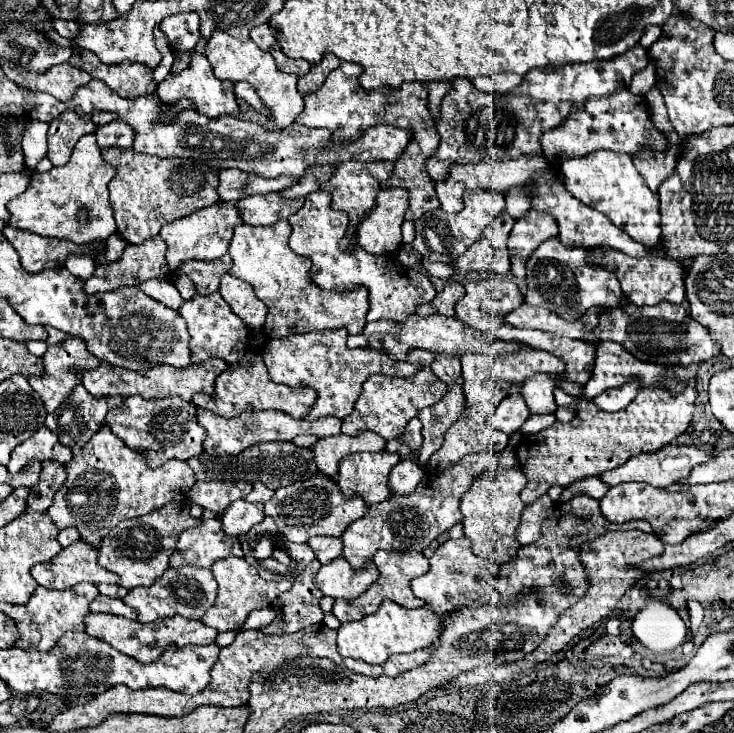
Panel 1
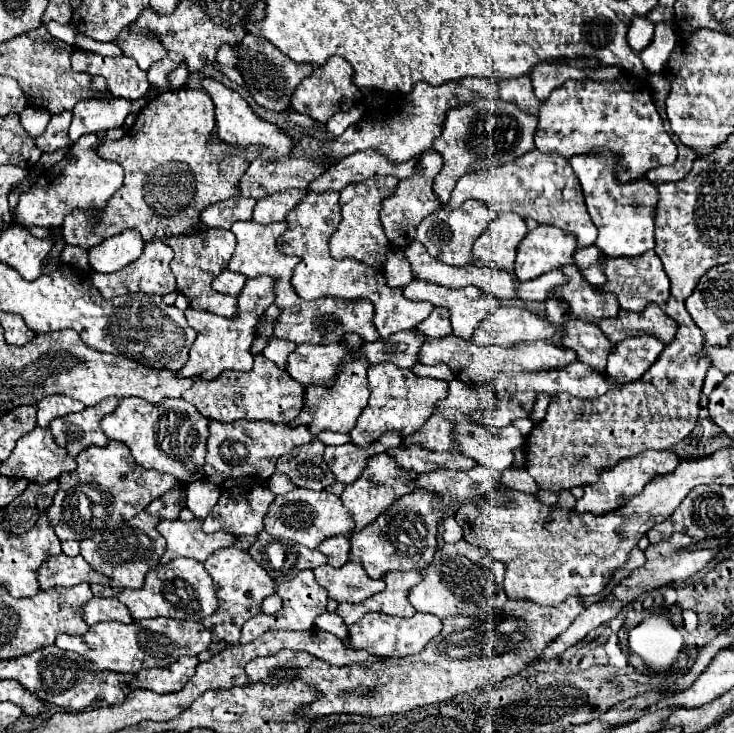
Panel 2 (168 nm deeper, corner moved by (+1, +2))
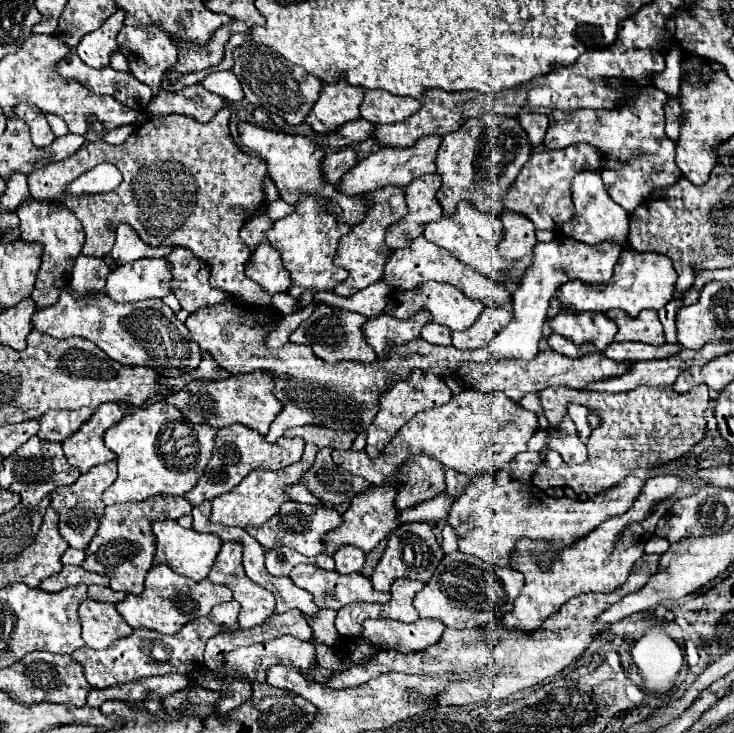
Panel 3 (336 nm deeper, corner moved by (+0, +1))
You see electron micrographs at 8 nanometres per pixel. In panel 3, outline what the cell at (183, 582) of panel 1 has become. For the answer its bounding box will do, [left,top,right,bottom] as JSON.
[116,566,232,634]

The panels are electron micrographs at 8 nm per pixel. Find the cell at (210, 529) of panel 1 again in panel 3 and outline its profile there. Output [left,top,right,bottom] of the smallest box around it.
[152,520,222,582]

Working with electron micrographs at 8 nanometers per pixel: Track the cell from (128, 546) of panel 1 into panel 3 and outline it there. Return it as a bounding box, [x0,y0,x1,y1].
[82,496,192,594]

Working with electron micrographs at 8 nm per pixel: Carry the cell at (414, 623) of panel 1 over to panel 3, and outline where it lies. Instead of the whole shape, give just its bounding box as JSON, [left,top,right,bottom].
[362,620,444,652]

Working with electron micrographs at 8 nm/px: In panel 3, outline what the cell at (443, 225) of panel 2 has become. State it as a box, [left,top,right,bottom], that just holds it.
[424,202,514,282]

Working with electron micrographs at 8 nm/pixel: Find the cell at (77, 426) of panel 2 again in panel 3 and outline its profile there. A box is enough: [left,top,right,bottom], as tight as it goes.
[62,402,122,474]

